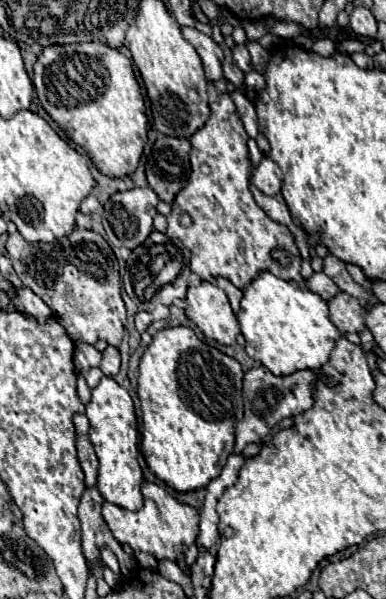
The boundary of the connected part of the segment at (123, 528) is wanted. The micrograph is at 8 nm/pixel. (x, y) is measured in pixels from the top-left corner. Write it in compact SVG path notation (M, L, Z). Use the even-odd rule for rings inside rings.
M142 483L142 497L144 497L144 505L140 511L120 509L118 505L104 501L102 517L108 525L108 529L112 531L114 539L120 545L128 543L134 551L148 553L148 555L156 557L158 561L162 561L162 559L170 559L176 563L182 561L184 553L188 551L186 547L190 547L198 537L200 511L190 505L178 503L164 487L160 487L156 483Z

